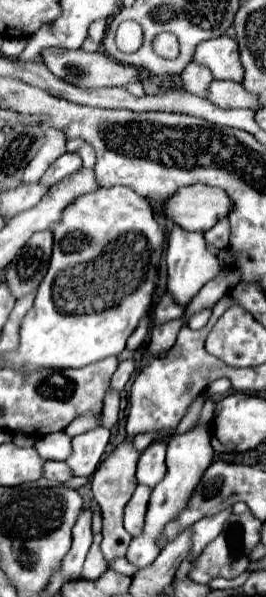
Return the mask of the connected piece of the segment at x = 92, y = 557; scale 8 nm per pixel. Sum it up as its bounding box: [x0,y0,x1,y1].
[79,535,107,581]

